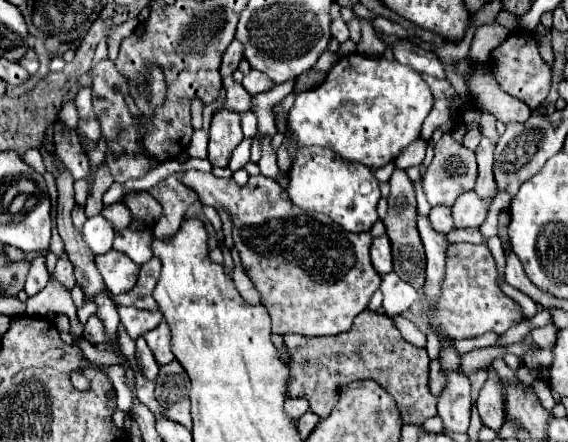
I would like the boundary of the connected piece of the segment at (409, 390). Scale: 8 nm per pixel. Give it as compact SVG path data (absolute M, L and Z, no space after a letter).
M364 310L356 316L352 330L326 338L304 338L300 334L286 334L284 344L290 350L290 380L288 396L308 398L310 410L326 418L326 390L338 390L342 384L354 380L376 380L398 402L404 424L422 424L436 416L436 398L428 392L428 354L424 348L408 344L386 314Z

